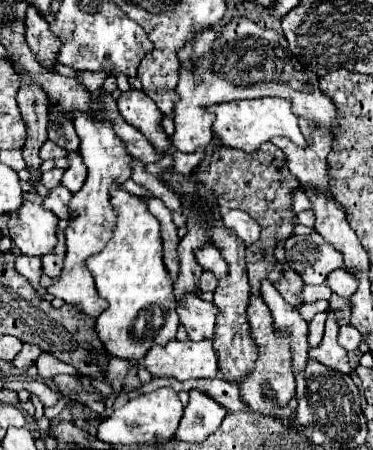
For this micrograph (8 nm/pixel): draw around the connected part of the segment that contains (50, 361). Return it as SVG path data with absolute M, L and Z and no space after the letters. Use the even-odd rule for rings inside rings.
M46 351L40 353L40 357L38 357L38 361L36 361L36 367L38 367L38 375L40 375L42 379L46 379L46 381L50 381L50 379L52 379L54 375L58 375L58 373L76 375L76 369L74 369L72 365L56 359L54 355L50 355L50 353L46 353Z

